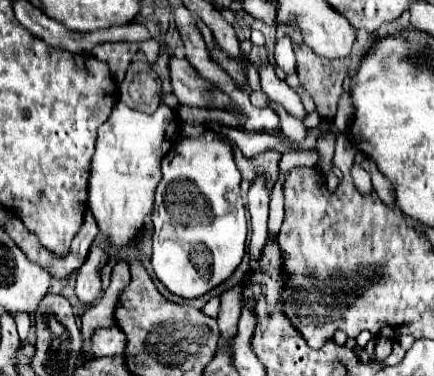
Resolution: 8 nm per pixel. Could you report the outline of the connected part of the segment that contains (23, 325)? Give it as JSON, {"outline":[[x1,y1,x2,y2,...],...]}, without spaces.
{"outline":[[16,314,16,324,18,324,18,334,20,334,20,340,24,342,26,336,28,336,28,330,32,326,32,318,28,314]]}

